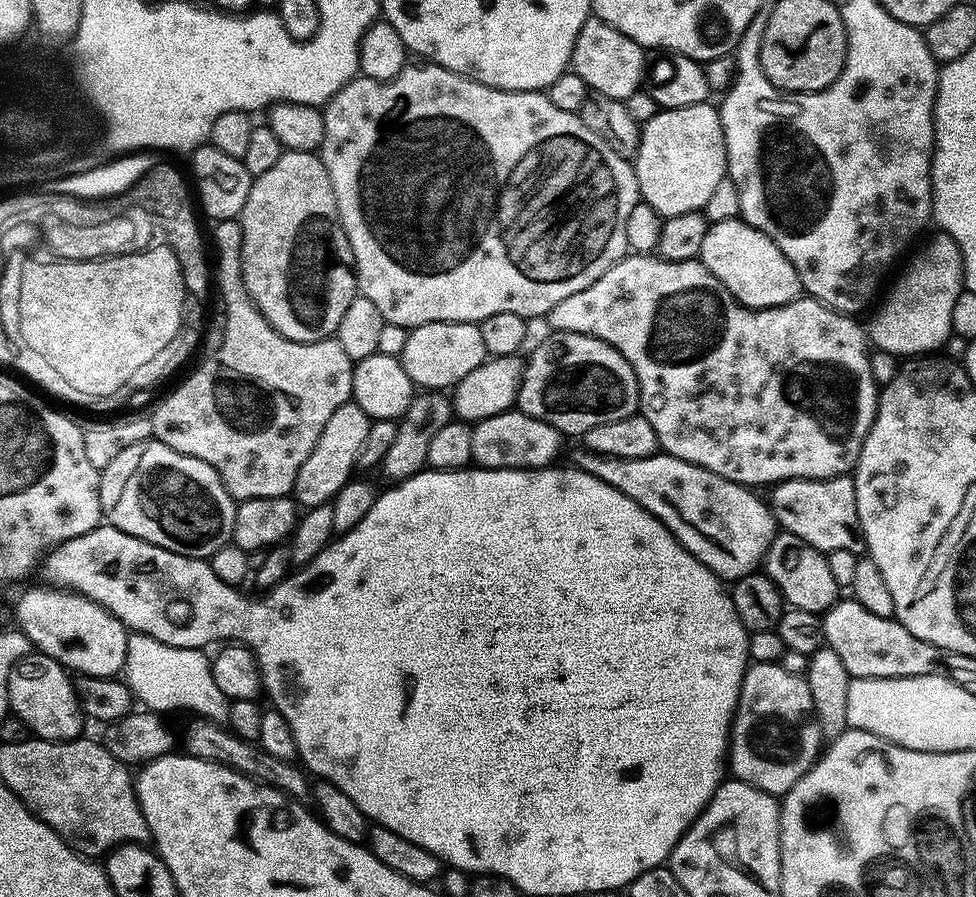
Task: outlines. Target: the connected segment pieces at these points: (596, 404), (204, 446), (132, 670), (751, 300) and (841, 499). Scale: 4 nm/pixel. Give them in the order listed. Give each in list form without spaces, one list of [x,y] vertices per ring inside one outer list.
[[[549,331],[548,337],[537,346],[532,352],[532,357],[527,357],[524,366],[524,377],[522,378],[522,386],[520,393],[516,399],[518,408],[530,416],[530,418],[541,419],[542,422],[548,423],[563,434],[565,437],[576,436],[583,437],[585,432],[594,430],[594,426],[602,426],[606,422],[618,422],[622,418],[630,418],[637,415],[640,406],[640,391],[638,390],[638,378],[634,374],[634,370],[630,366],[630,362],[626,362],[626,358],[622,358],[622,354],[614,346],[610,346],[606,342],[602,342],[593,336],[586,334],[578,334],[577,332],[554,332]]]
[[[239,219],[215,221],[214,228],[216,228],[217,256],[217,260],[216,256],[214,260],[214,284],[215,287],[216,284],[220,287],[220,296],[224,299],[222,311],[226,318],[226,330],[222,338],[222,346],[218,346],[216,352],[205,355],[203,357],[205,360],[180,385],[156,409],[151,409],[152,434],[155,439],[161,440],[166,446],[170,446],[170,450],[178,450],[178,454],[198,458],[209,464],[218,474],[218,478],[224,483],[233,500],[237,502],[250,498],[287,496],[294,486],[294,478],[298,478],[298,470],[302,470],[302,462],[306,462],[306,458],[310,458],[310,450],[314,450],[314,446],[322,434],[322,428],[326,426],[326,422],[330,422],[330,414],[334,414],[334,410],[338,410],[338,406],[352,400],[354,361],[348,357],[346,350],[342,350],[342,346],[334,338],[307,344],[306,342],[294,342],[290,338],[278,334],[278,330],[274,330],[274,326],[270,326],[270,322],[266,322],[264,315],[257,310],[256,304],[250,298],[242,280],[242,262],[240,261],[242,258],[242,230],[240,229]]]
[[[132,632],[126,646],[126,662],[122,669],[122,679],[132,691],[133,697],[140,700],[145,709],[157,714],[169,714],[179,708],[196,712],[197,717],[213,720],[224,726],[228,722],[228,696],[218,690],[212,673],[209,653],[203,648],[179,648],[166,646],[158,638],[141,632]]]
[[[739,218],[709,223],[698,258],[708,267],[710,274],[730,290],[734,299],[748,308],[774,308],[801,295],[800,279],[790,258],[786,258],[786,254],[782,254],[762,230]]]
[[[851,475],[835,476],[825,480],[790,478],[771,489],[772,516],[783,531],[802,538],[825,554],[834,550],[850,550],[860,554],[865,551],[864,531],[858,518],[856,481]]]

